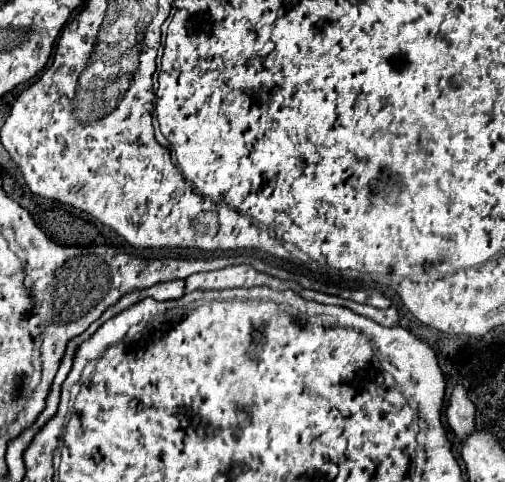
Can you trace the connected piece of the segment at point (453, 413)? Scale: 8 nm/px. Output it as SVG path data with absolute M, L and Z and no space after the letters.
M460 384L454 386L448 406L446 406L446 420L458 438L462 438L462 436L466 436L466 432L474 430L474 410L476 408L470 402L464 386L460 386Z

